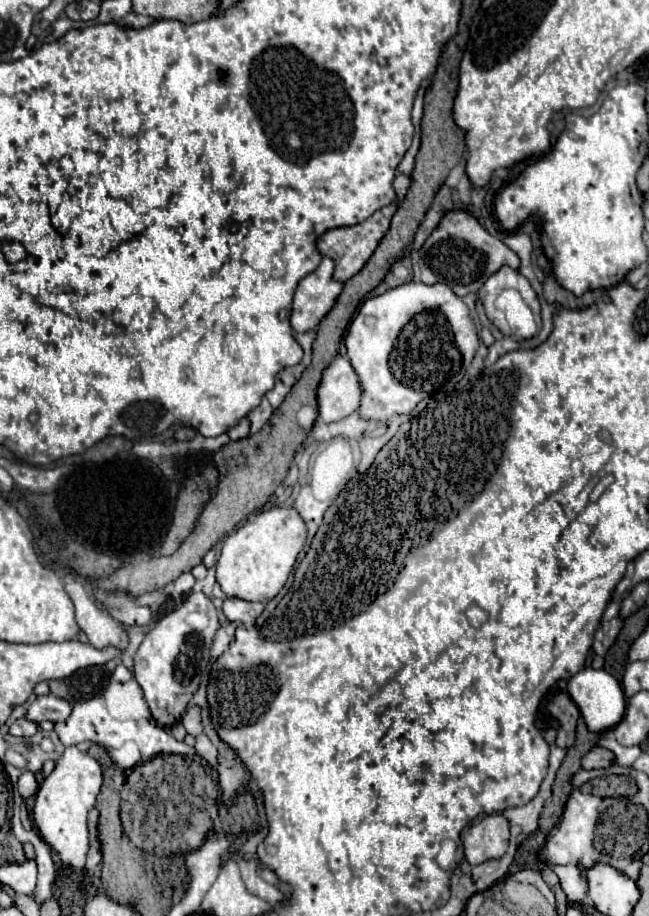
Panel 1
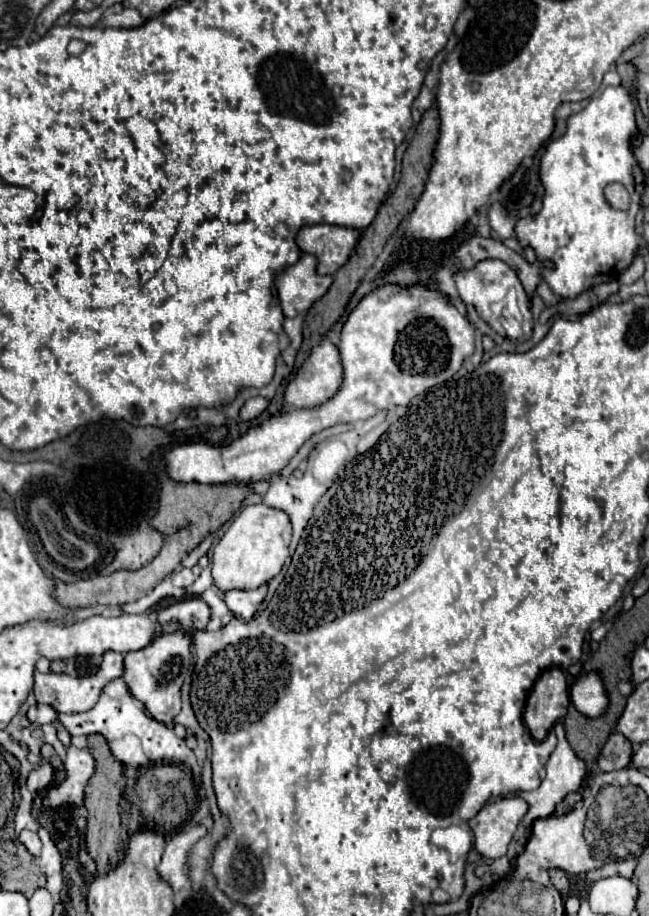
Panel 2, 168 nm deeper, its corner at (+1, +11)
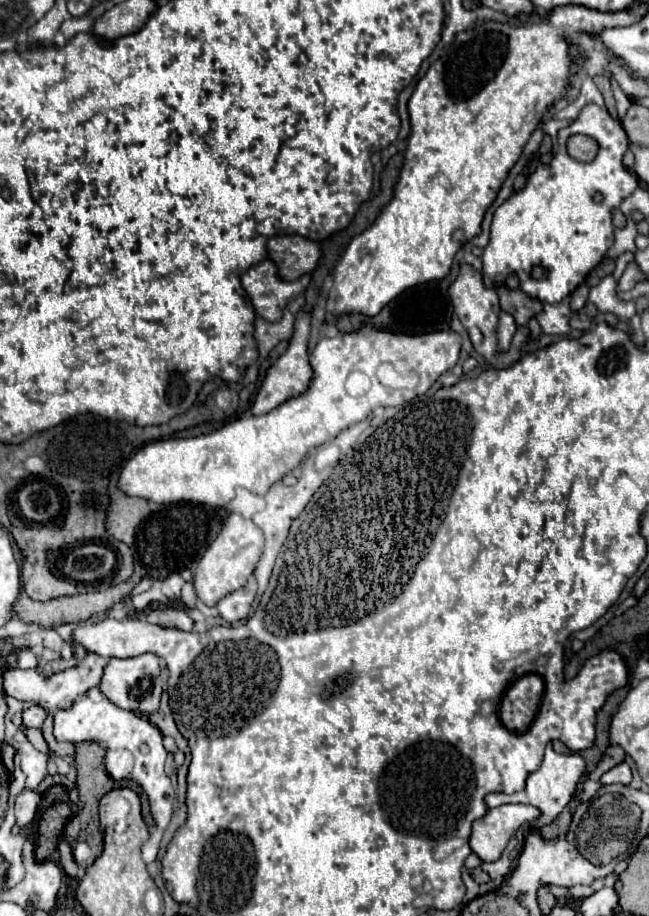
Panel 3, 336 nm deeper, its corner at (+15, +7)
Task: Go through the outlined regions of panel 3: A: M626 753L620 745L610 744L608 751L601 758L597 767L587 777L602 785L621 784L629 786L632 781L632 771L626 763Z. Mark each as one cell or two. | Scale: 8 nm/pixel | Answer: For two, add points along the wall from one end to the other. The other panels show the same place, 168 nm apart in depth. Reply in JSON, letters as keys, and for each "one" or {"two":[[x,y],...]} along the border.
{"A":{"two":[[625,762],[619,762],[607,770],[599,780]]}}

